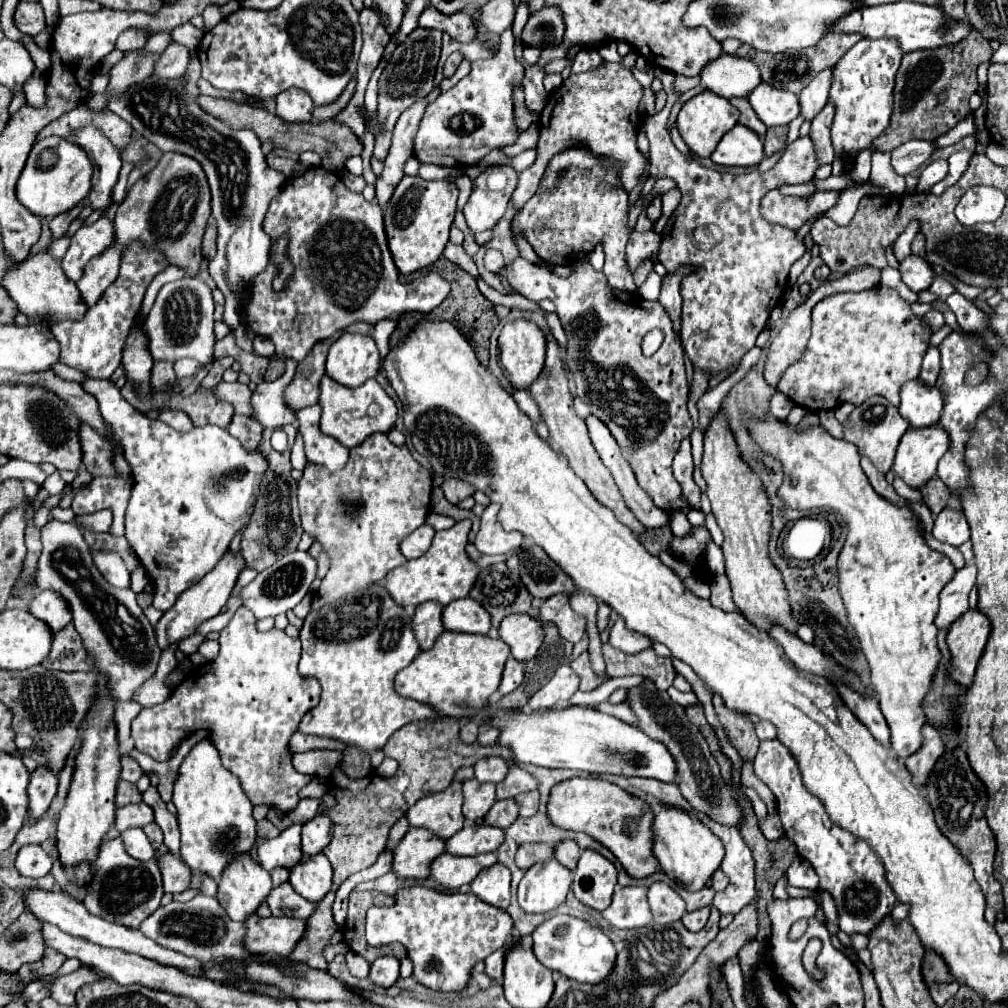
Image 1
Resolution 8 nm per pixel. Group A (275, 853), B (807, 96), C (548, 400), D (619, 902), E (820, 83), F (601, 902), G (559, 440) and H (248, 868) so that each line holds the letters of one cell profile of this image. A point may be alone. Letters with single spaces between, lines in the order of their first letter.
A
B E
C G
D
F
H

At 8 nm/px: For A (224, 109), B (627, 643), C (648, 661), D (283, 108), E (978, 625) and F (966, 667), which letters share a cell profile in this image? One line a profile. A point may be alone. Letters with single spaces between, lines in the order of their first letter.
A
B
C
D
E F

